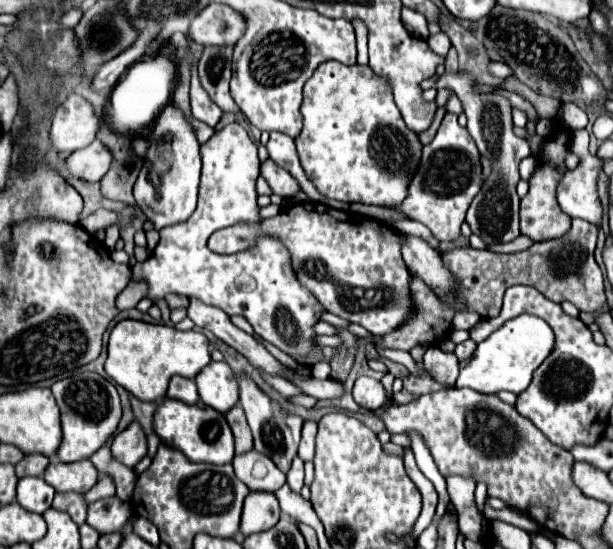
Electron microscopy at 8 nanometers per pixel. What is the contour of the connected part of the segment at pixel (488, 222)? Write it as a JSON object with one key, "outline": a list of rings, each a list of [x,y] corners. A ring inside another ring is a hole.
{"outline":[[[444,74],[448,86],[454,92],[458,92],[458,98],[462,100],[464,112],[468,116],[468,132],[474,138],[478,150],[484,158],[490,158],[492,172],[484,180],[482,190],[472,200],[466,220],[474,234],[480,234],[484,238],[500,238],[498,242],[512,242],[514,240],[514,228],[518,228],[518,194],[516,184],[520,180],[518,176],[518,164],[522,158],[530,156],[530,146],[524,138],[518,138],[514,134],[512,124],[512,108],[506,98],[500,94],[488,92],[488,94],[476,94],[472,90],[474,80],[468,74]]]}

